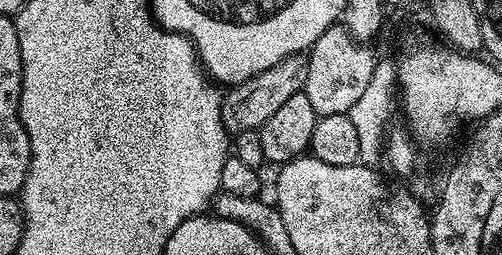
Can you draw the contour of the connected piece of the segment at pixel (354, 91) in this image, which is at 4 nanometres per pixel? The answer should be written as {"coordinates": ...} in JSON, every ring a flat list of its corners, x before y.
{"coordinates":[[336,23,327,28,313,44,306,54,309,75,305,79,303,93,309,95,309,103,317,116,347,114,357,103,357,98,365,92,373,76,376,54,370,53,364,42,358,41,341,23]]}

